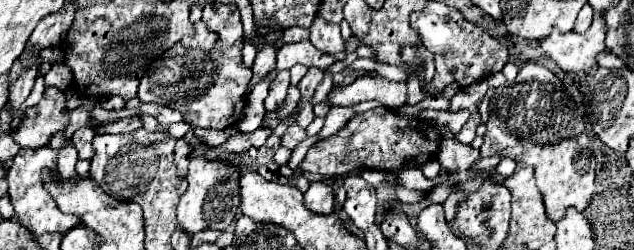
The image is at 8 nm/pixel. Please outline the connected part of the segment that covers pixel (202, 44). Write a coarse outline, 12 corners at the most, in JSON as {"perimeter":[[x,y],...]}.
{"perimeter":[[203,21],[195,24],[195,35],[185,39],[185,47],[209,51],[217,38]]}

